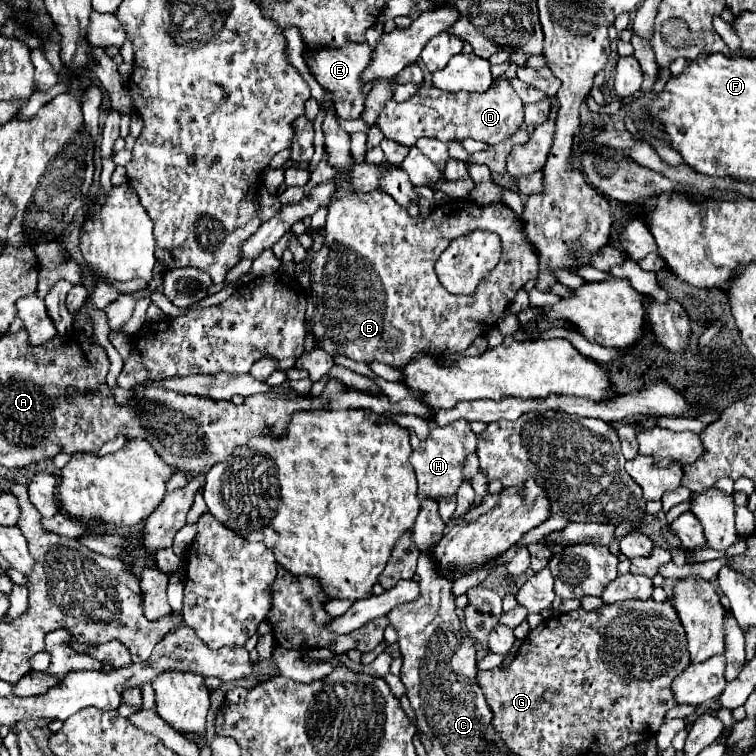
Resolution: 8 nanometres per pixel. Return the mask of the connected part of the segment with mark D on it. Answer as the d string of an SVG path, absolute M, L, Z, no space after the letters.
M508 79L492 83L492 87L484 93L448 93L434 85L422 85L418 93L404 103L397 103L393 99L390 103L386 103L376 123L382 129L384 137L394 139L408 147L412 147L420 137L434 137L440 139L442 143L472 137L488 145L496 145L512 137L516 131L520 131L524 123L522 109L524 105L520 97L514 93Z

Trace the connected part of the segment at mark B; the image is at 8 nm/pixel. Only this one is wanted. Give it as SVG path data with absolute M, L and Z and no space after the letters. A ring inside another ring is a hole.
M324 91L322 129L324 129L328 163L338 173L336 195L328 205L324 245L316 253L314 261L310 263L312 297L316 305L316 311L312 315L312 325L314 325L316 341L320 343L320 349L324 349L330 355L346 355L354 361L364 361L364 363L380 361L396 369L404 369L412 361L412 357L416 359L428 351L432 353L466 351L474 343L474 339L484 333L486 323L490 329L500 321L500 317L506 313L506 307L516 297L516 293L526 285L526 281L536 279L538 255L530 245L528 235L524 235L522 219L516 217L516 213L504 203L492 203L482 207L472 201L444 203L444 207L436 207L428 219L422 219L422 217L410 217L408 209L398 205L382 189L376 189L370 193L352 191L352 181L348 177L354 165L354 157L350 151L350 135L340 129L332 99L334 95L330 91ZM477 229L492 231L500 237L502 244L500 263L488 275L490 279L482 281L482 287L476 291L476 295L470 295L470 297L452 295L438 281L434 265L452 239Z

